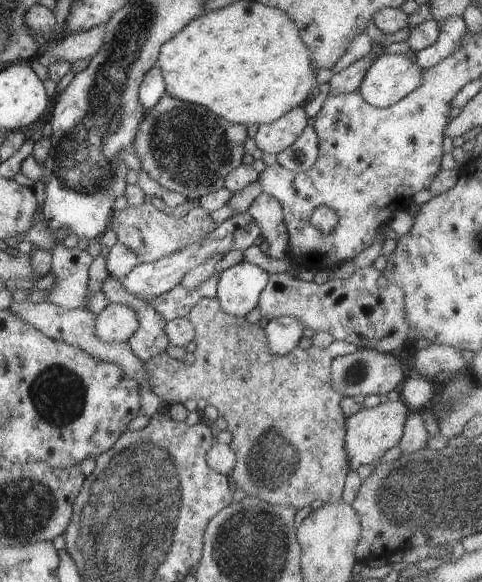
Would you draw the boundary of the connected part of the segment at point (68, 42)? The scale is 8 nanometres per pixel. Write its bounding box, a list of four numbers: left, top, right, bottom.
[34,25,105,68]

